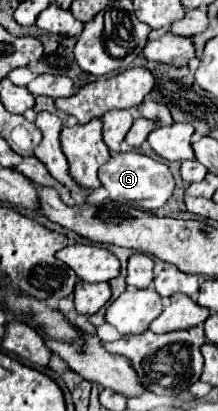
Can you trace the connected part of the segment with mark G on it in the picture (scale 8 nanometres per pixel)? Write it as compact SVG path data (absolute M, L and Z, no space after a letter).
M136 151L114 155L106 165L102 165L102 169L98 171L98 177L100 177L102 187L108 189L112 201L130 203L130 205L146 209L146 211L160 209L174 193L174 177L172 177L168 165L156 161L148 155L136 153Z

